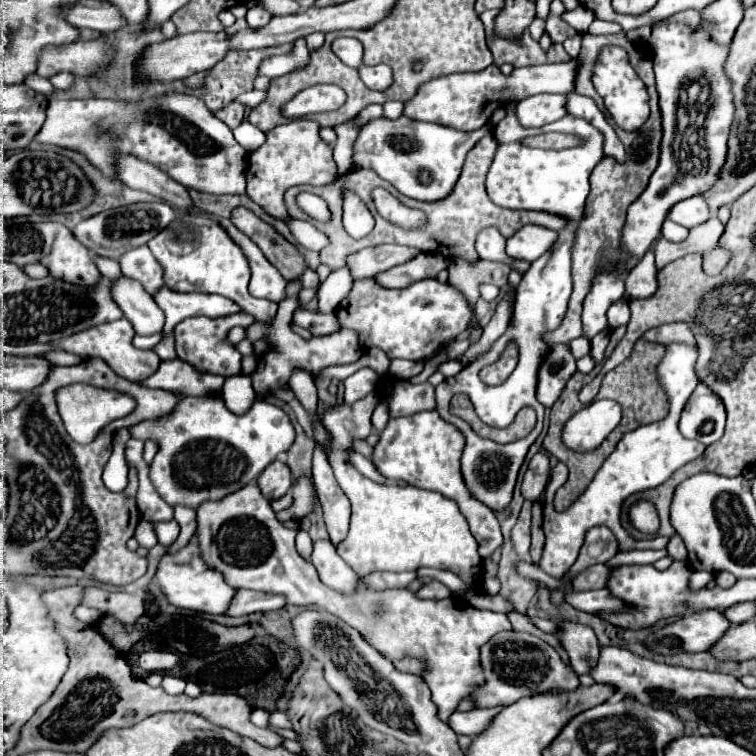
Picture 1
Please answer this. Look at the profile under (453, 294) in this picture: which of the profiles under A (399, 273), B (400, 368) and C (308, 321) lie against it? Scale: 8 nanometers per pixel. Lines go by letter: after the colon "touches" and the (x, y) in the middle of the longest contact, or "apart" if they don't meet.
A: touches (403, 288)
B: touches (408, 359)
C: touches (338, 320)

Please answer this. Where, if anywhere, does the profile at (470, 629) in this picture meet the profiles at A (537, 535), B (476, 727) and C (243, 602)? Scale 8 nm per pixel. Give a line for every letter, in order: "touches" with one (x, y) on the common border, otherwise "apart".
A: apart
B: touches (451, 714)
C: touches (265, 592)

